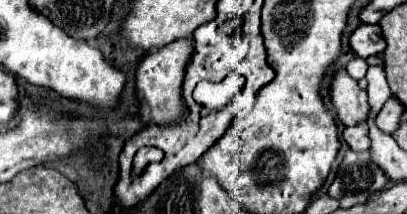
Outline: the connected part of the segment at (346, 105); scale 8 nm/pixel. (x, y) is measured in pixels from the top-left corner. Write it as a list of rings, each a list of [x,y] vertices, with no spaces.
[[[345,70],[335,72],[335,76],[331,80],[329,96],[331,96],[331,102],[343,124],[355,126],[369,118],[367,92],[361,90],[357,80],[349,78],[349,74]]]

